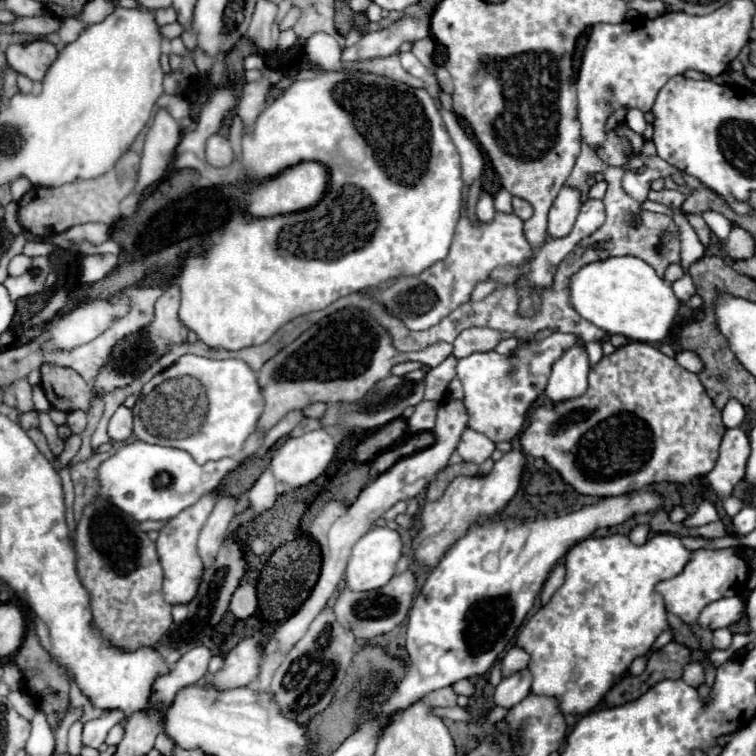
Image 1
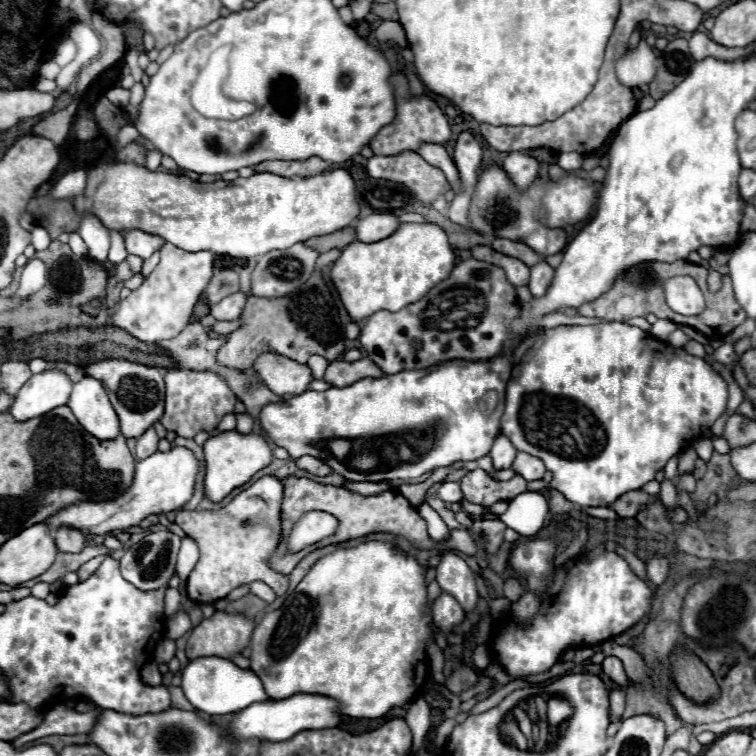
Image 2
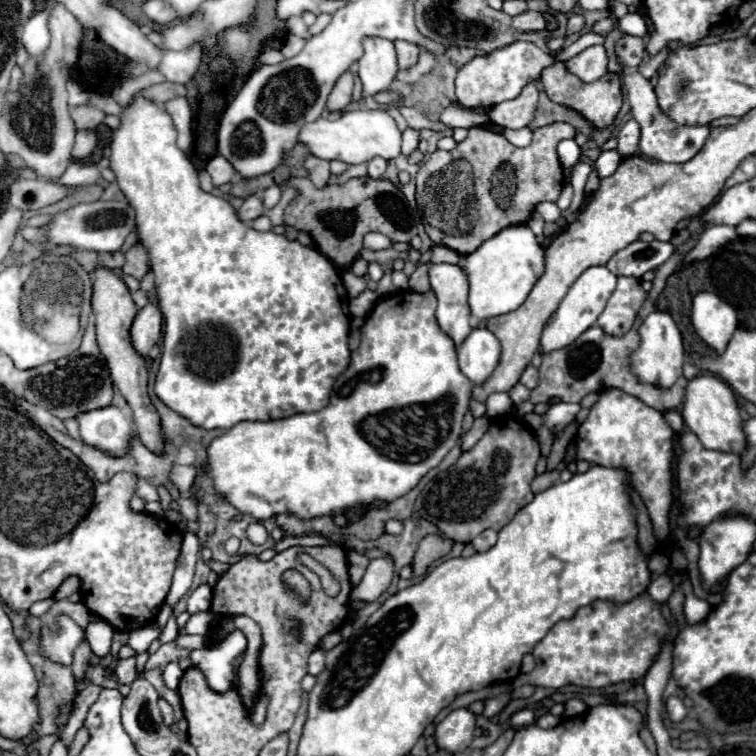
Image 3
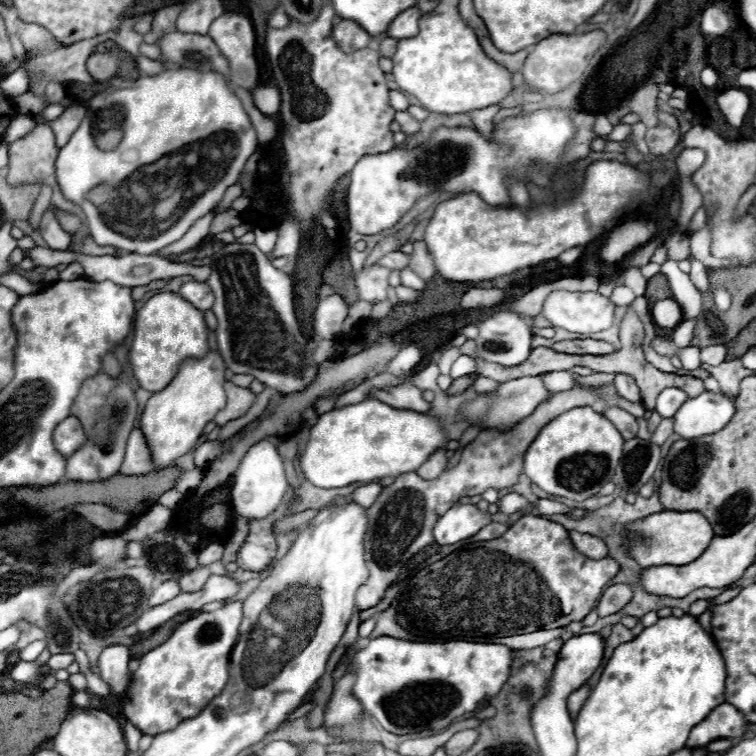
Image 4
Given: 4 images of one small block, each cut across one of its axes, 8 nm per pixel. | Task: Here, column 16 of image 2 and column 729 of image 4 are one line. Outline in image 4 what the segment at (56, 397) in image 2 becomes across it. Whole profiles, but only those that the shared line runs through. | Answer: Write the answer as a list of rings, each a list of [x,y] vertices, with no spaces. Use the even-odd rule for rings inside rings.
[[[706,390],[694,398],[688,398],[674,416],[674,432],[684,440],[692,440],[704,434],[722,430],[734,416],[734,396],[726,392]]]

